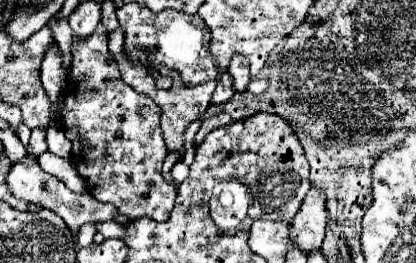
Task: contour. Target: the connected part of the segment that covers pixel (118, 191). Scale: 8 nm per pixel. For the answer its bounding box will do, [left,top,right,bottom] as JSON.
[60,23,176,221]

